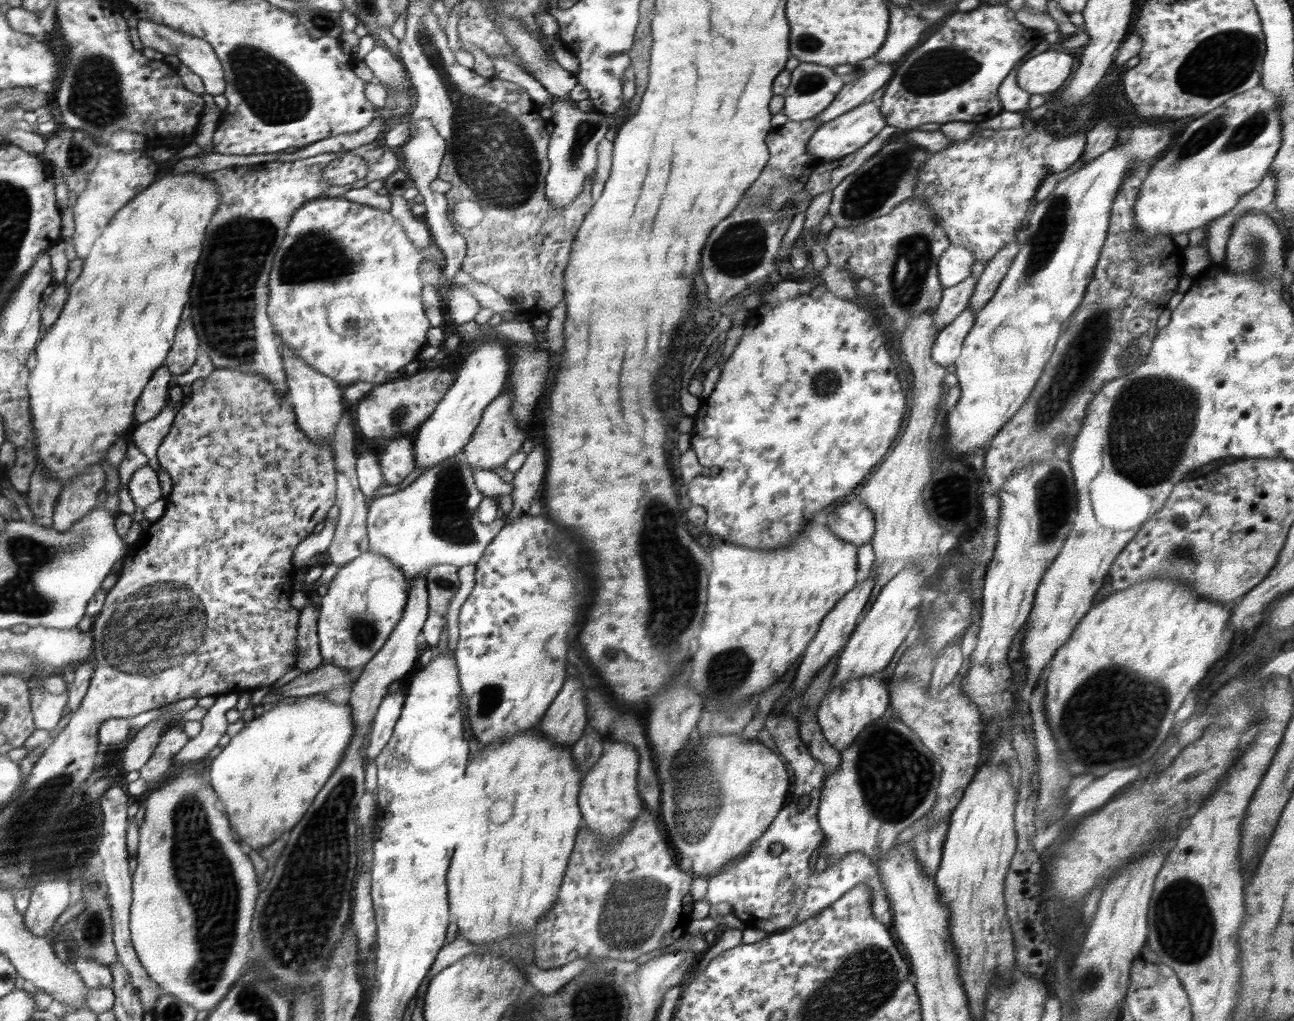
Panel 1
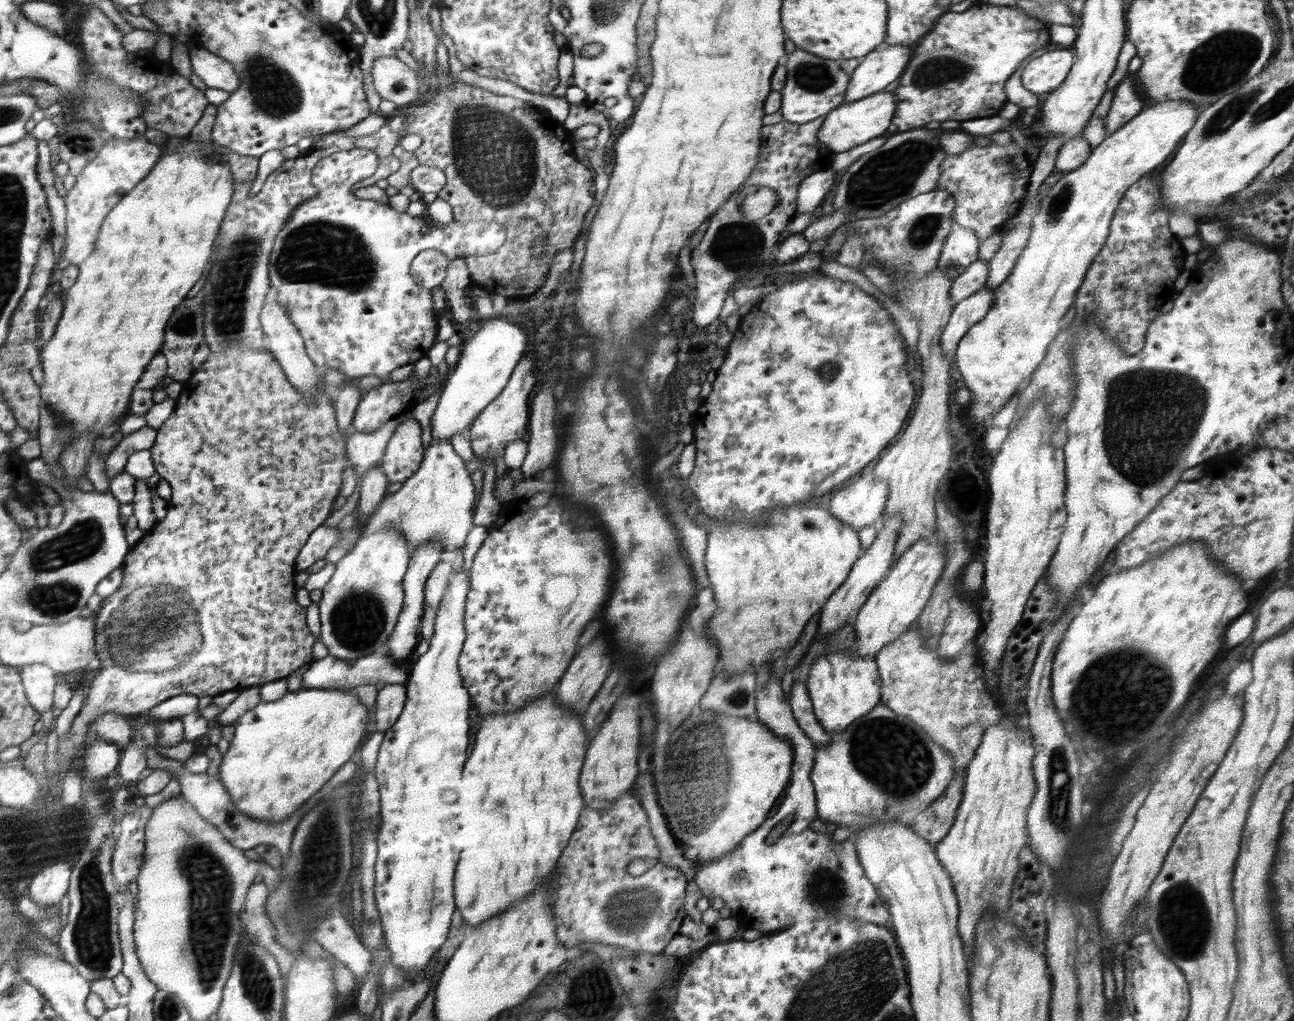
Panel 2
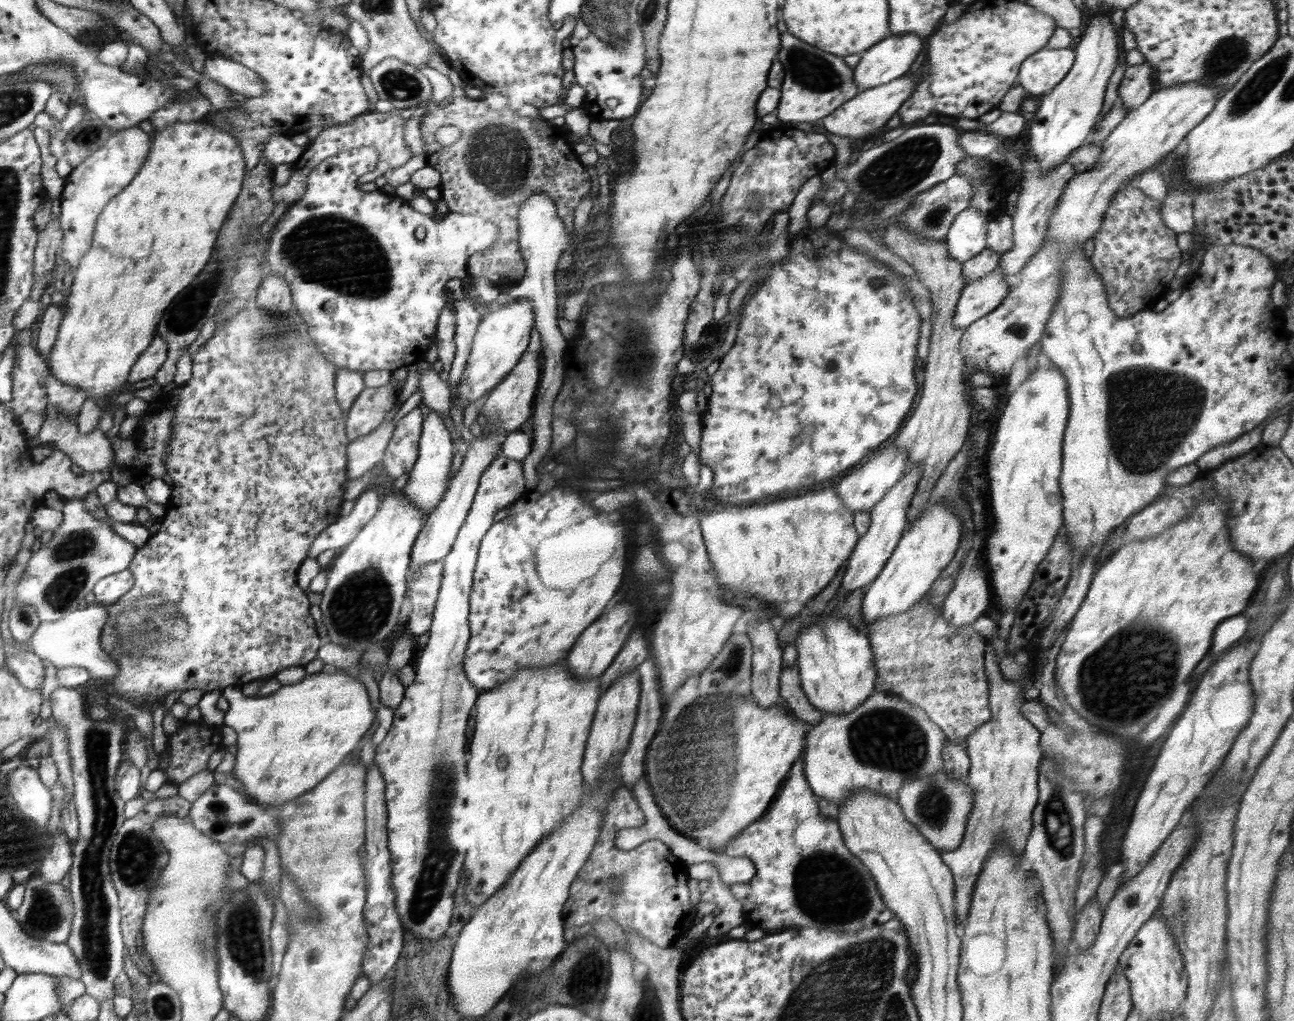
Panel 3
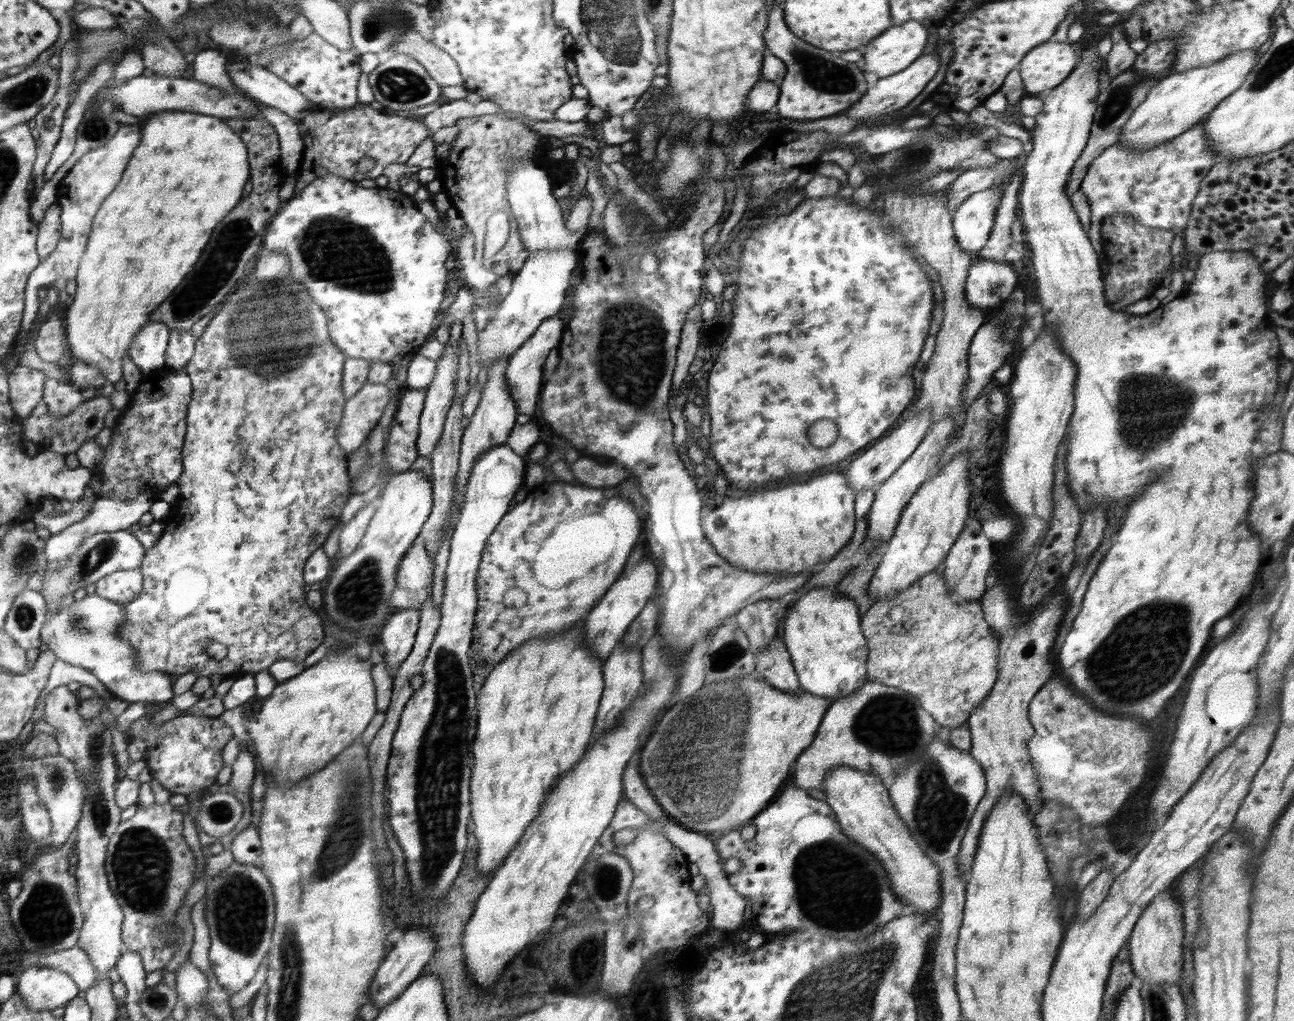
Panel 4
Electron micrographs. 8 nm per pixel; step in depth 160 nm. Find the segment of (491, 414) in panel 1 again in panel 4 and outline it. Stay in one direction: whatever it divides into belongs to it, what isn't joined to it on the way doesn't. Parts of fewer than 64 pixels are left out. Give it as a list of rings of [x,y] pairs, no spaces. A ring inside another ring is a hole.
[[[556,314],[550,316],[537,328],[533,336],[510,358],[508,368],[505,370],[506,382],[510,391],[512,400],[517,404],[518,415],[530,415],[530,412],[536,410],[538,404],[538,394],[542,390],[542,366],[544,366],[544,356],[550,354],[550,350],[561,342],[565,322]]]

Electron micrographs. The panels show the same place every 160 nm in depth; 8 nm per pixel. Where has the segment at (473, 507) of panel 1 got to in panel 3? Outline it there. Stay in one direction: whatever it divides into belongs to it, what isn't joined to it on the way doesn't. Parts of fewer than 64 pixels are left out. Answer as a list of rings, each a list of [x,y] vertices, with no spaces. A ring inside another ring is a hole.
[[[431,410],[423,421],[417,461],[409,472],[406,485],[401,489],[405,492],[407,500],[424,513],[425,519],[441,504],[443,496],[446,495],[449,488],[448,476],[452,468],[452,456],[454,456],[454,449],[451,434],[440,415]]]

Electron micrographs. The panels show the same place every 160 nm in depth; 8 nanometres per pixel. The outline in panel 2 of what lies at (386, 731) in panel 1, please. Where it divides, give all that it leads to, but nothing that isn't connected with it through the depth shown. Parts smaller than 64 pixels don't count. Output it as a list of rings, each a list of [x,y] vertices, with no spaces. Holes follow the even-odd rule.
[[[386,685],[377,694],[376,730],[386,732],[400,716],[405,705],[404,685]]]

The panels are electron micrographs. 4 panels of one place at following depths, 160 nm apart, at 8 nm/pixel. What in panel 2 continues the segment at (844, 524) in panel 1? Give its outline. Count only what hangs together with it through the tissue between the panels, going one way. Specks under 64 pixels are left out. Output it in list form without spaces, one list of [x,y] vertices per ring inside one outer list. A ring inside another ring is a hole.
[[[868,470],[831,496],[830,514],[859,532],[884,516],[887,490],[887,482],[876,480],[873,471]]]

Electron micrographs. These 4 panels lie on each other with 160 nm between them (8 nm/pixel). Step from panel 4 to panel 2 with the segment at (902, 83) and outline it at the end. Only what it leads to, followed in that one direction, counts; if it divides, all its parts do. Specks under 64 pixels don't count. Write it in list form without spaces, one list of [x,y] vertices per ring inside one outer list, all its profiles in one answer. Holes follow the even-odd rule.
[[[884,90],[875,92],[854,102],[844,102],[825,116],[818,132],[818,143],[828,147],[834,154],[842,153],[862,145],[873,138],[885,136],[886,129],[892,122],[895,111],[895,96],[893,92]]]

